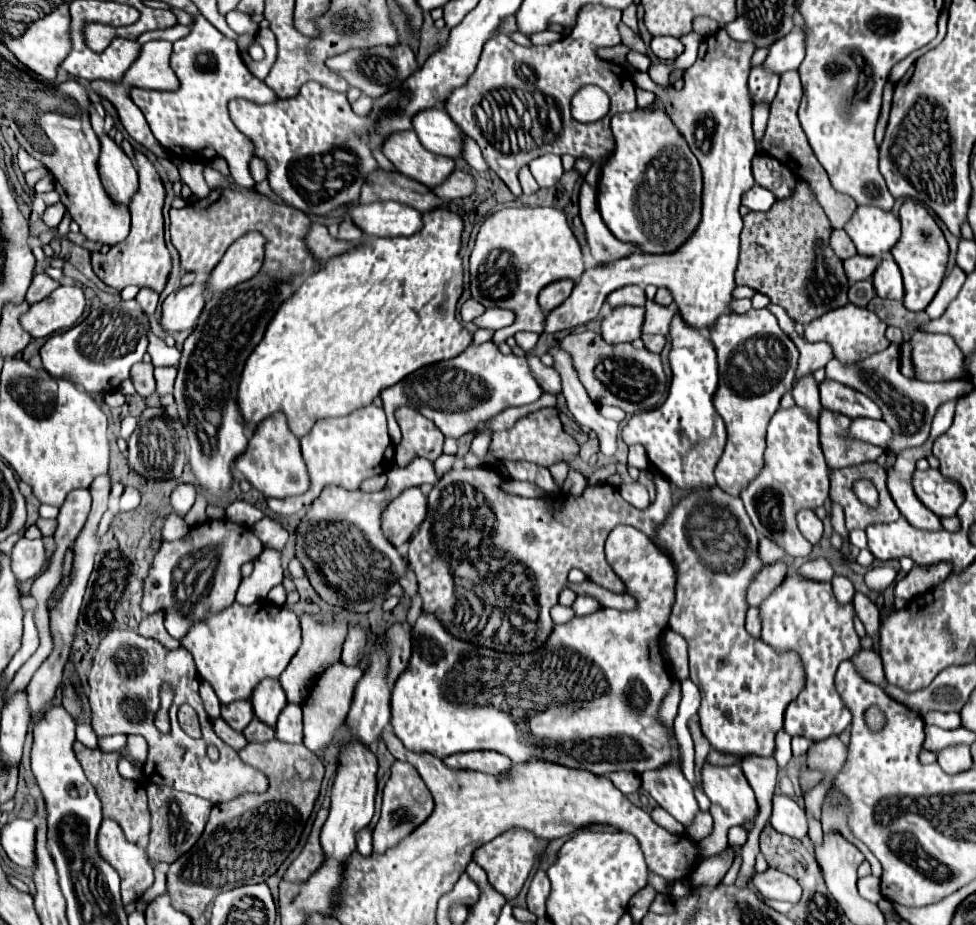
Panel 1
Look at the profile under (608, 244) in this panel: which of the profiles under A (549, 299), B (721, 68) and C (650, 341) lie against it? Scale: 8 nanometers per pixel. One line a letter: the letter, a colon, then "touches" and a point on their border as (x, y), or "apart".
A: apart
B: touches (617, 258)
C: apart

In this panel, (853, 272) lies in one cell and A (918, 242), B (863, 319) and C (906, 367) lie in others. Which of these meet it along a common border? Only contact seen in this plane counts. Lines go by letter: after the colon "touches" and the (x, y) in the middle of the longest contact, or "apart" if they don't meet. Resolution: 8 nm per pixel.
A: apart
B: apart
C: apart

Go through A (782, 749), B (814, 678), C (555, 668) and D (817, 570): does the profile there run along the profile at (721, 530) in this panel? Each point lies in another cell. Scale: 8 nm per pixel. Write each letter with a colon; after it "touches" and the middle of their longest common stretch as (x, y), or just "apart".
A: touches (774, 741)
B: touches (802, 674)
C: touches (676, 577)
D: apart

